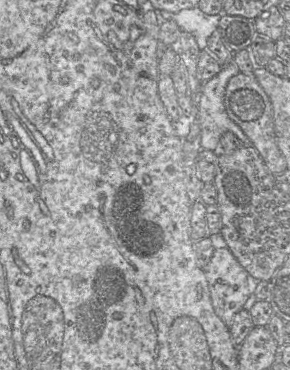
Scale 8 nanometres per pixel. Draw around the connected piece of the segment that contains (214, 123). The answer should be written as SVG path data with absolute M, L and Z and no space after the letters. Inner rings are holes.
M234 61L223 66L214 77L206 81L201 92L191 94L197 107L197 121L201 128L202 149L215 150L219 146L221 136L230 131L235 134L245 146L251 146L251 141L243 130L233 122L225 109L224 96L229 80L240 73Z

